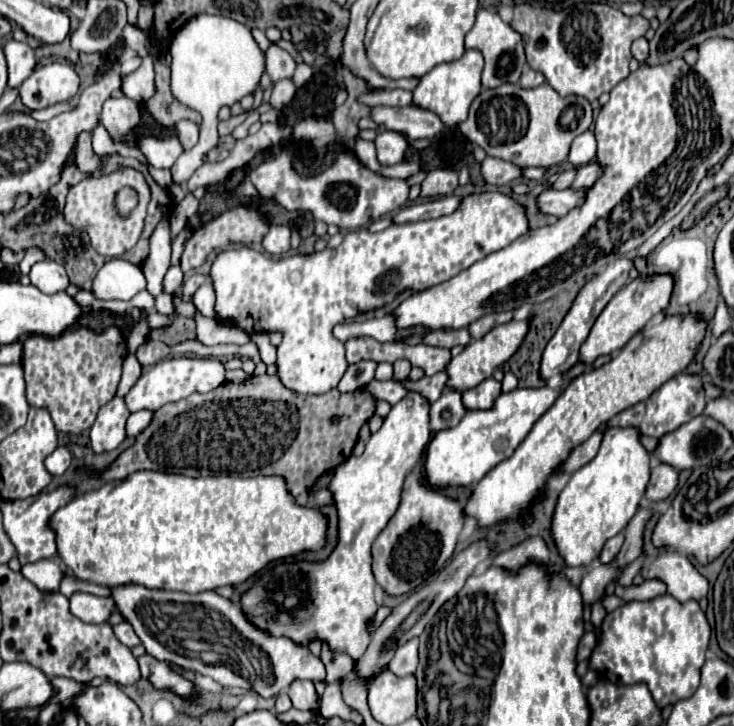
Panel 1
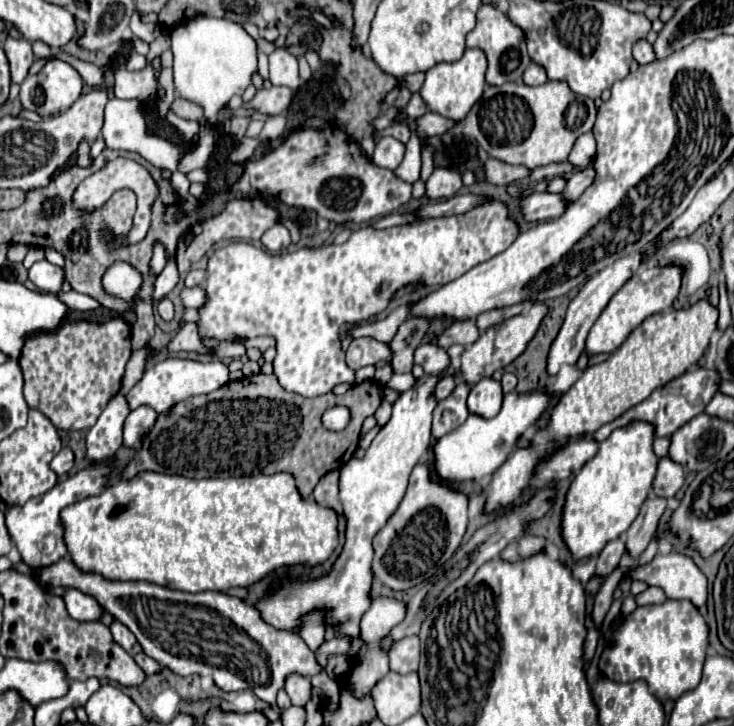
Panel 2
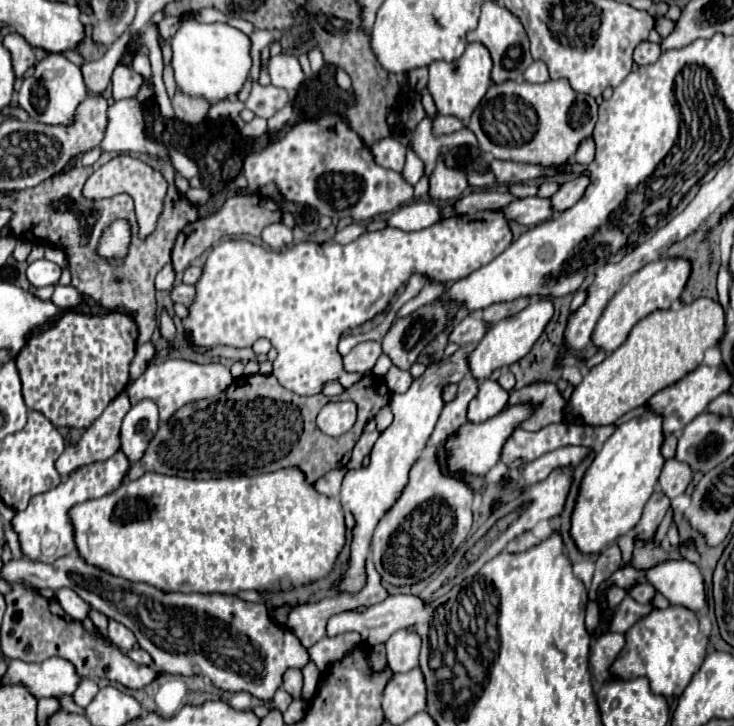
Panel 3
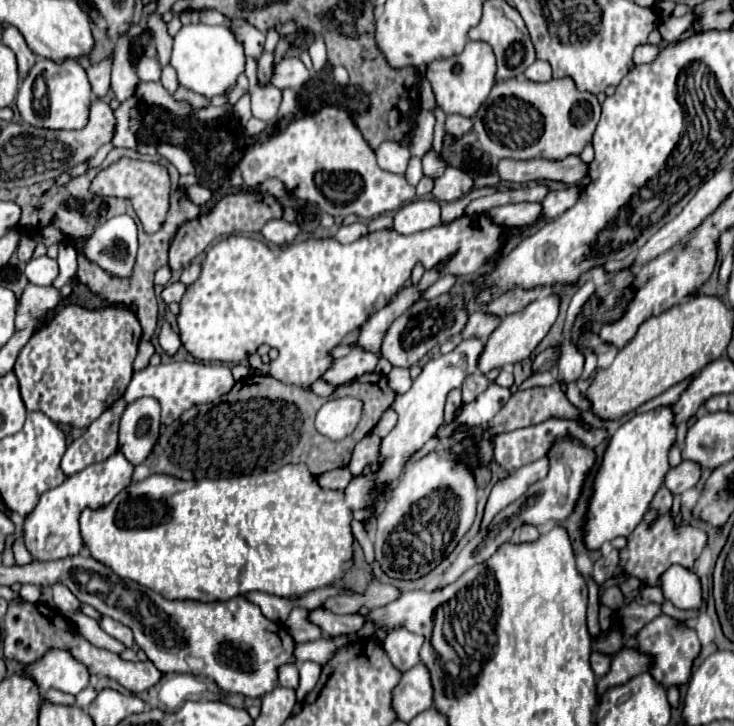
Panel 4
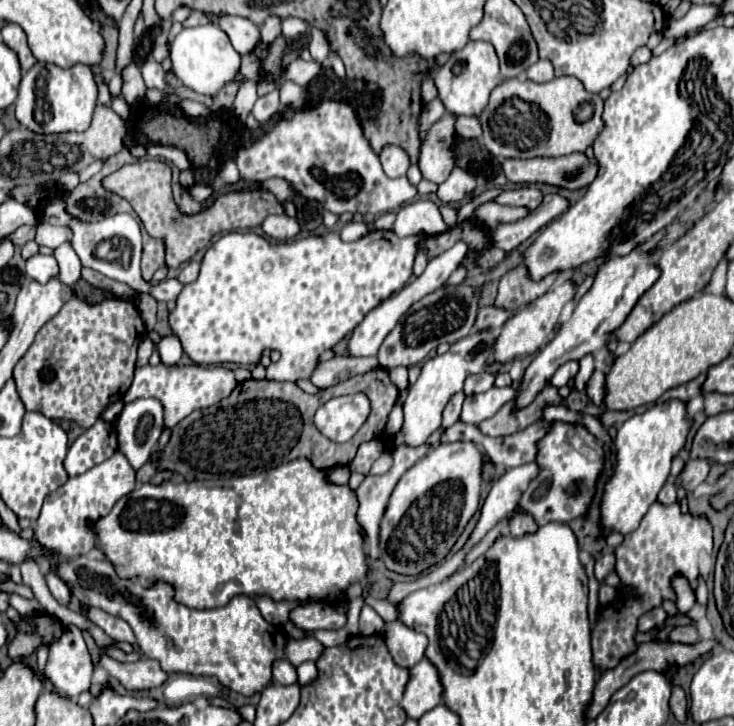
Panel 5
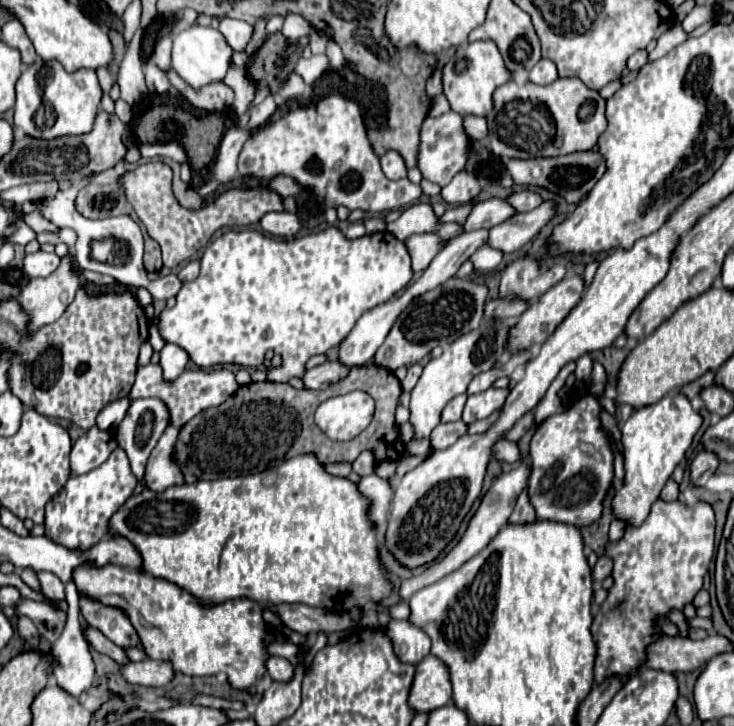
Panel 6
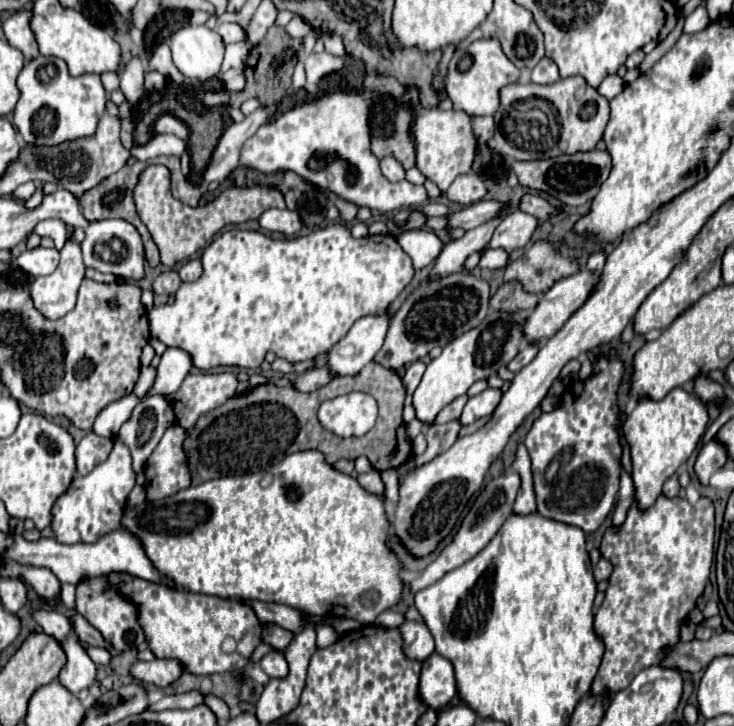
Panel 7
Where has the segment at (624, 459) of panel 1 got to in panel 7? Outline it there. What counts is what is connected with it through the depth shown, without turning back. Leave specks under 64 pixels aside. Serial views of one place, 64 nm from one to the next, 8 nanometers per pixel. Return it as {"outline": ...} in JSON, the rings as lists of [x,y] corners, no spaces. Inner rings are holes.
{"outline":[[[674,388],[662,400],[640,398],[634,412],[624,422],[626,440],[632,454],[632,480],[636,486],[636,500],[640,508],[648,508],[662,494],[662,484],[670,478],[680,464],[684,464],[696,450],[702,434],[708,428],[708,410],[696,394],[684,388]]]}

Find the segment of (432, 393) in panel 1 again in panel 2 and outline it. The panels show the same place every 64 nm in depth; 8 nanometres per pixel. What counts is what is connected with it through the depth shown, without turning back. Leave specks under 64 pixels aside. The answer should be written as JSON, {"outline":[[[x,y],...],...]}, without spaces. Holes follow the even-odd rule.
{"outline":[[[446,376],[444,380],[440,380],[438,382],[438,386],[436,386],[436,398],[438,400],[446,400],[450,394],[452,394],[452,390],[456,388],[456,382],[454,382],[454,378],[452,376]]]}

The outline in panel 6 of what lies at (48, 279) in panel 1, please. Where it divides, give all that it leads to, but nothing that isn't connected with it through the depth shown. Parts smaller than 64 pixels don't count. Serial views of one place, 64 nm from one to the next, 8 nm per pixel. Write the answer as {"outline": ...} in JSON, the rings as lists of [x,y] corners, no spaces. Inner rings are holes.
{"outline":[[[38,250],[34,254],[24,256],[24,272],[32,278],[46,278],[50,276],[60,264],[60,258],[54,252]]]}

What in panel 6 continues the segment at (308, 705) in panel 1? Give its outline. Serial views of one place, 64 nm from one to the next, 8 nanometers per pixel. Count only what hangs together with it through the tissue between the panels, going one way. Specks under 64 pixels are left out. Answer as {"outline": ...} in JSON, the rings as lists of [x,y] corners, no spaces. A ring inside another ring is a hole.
{"outline":[[[270,656],[266,660],[266,672],[272,680],[280,680],[280,682],[288,682],[294,674],[294,666],[280,656]]]}

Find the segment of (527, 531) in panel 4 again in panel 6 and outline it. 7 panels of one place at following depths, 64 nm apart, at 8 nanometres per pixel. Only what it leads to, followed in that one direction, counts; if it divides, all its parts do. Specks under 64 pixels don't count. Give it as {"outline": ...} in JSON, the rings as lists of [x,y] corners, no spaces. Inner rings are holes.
{"outline":[[[524,490],[520,496],[518,496],[518,502],[516,502],[516,508],[510,516],[510,522],[514,524],[522,524],[522,522],[534,522],[536,520],[536,512],[532,508],[532,502],[528,500],[528,490]]]}

